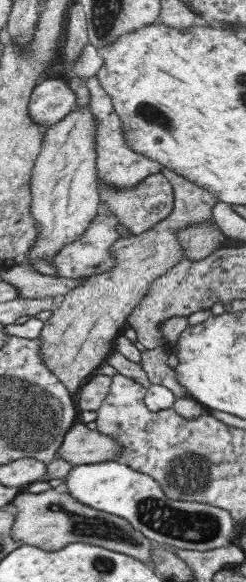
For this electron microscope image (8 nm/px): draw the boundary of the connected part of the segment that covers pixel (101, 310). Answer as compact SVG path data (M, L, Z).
M163 167L160 172L171 181L175 191L173 214L147 232L131 238L118 238L113 242L110 246L113 266L102 273L76 279L78 283L75 288L65 294L61 306L52 311L36 337L42 363L63 383L68 394L75 394L77 388L93 374L93 370L104 365L107 356L116 350L115 339L128 327L129 314L146 297L151 283L173 268L184 256L184 248L176 237L176 230L212 217L212 206L217 200L211 191L167 167Z

